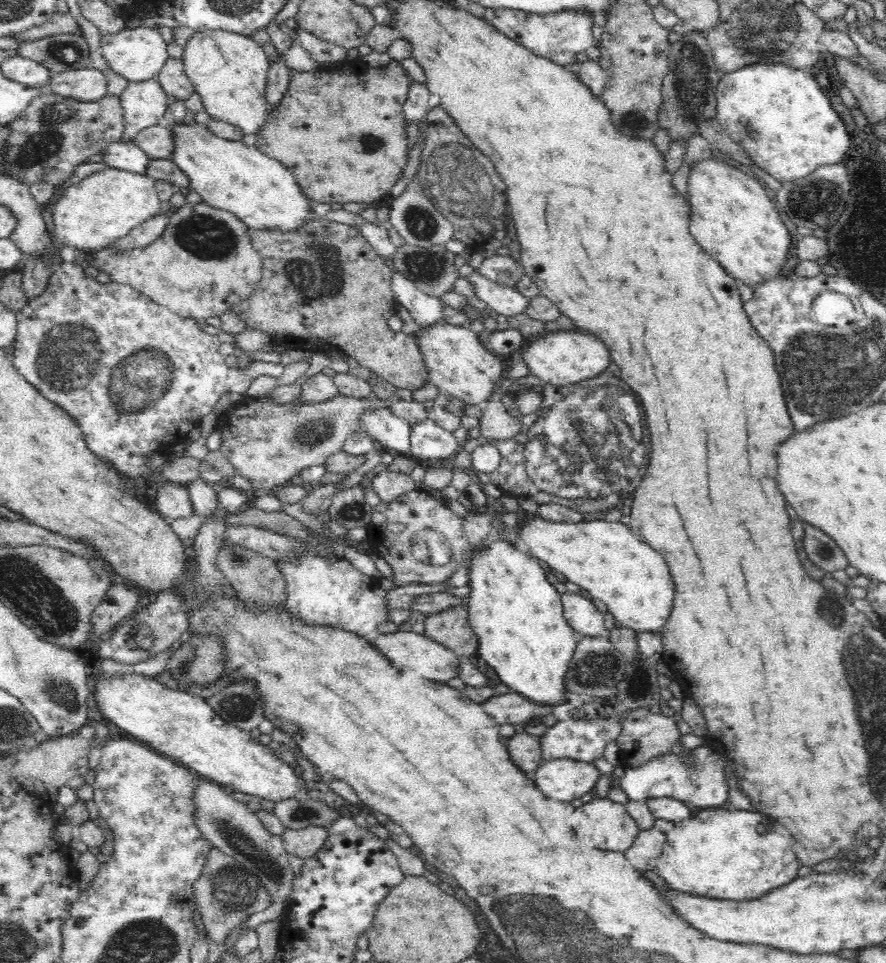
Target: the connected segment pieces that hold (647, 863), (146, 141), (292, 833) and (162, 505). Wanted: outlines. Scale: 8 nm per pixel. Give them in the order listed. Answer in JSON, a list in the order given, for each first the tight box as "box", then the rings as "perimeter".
[{"box":[625,828,665,872],"perimeter":[[[656,828],[641,830],[632,846],[626,850],[625,858],[641,872],[653,870],[662,854],[665,833]]]},{"box":[134,123,174,159],"perimeter":[[[165,123],[144,128],[138,132],[134,142],[151,159],[167,159],[174,154],[174,133]]]},{"box":[281,826,329,860],"perimeter":[[[308,826],[300,830],[287,829],[281,838],[289,856],[306,860],[318,853],[324,841],[329,838],[329,834],[322,826]]]},{"box":[155,483,192,521],"perimeter":[[[164,483],[155,496],[155,503],[159,513],[168,521],[192,516],[192,499],[186,486]]]}]

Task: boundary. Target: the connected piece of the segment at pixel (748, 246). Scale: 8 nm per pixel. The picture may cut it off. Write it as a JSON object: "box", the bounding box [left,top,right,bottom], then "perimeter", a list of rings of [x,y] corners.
{"box":[687,156,790,289],"perimeter":[[[712,156],[692,165],[687,199],[692,236],[732,278],[754,289],[758,284],[781,276],[780,270],[788,260],[790,232],[756,176]]]}

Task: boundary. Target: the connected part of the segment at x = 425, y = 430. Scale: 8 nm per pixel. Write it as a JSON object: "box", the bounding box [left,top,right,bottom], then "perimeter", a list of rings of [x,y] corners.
{"box":[411,419,460,459],"perimeter":[[[424,419],[411,426],[411,455],[418,459],[447,459],[460,452],[454,433],[438,426],[432,419]]]}

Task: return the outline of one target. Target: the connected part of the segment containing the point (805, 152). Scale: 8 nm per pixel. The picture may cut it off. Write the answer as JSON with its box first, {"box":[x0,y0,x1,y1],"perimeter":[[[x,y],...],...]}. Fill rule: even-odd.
{"box":[715,63,850,183],"perimeter":[[[784,63],[749,64],[736,72],[723,73],[715,97],[715,119],[724,127],[726,134],[746,150],[758,168],[781,183],[804,178],[818,166],[842,162],[850,148],[850,131],[809,70],[793,69]]]}

